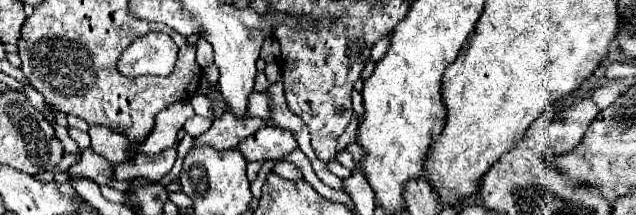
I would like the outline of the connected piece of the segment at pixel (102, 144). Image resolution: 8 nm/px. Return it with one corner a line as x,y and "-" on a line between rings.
92,125
88,129
88,135
92,139
92,149
102,155
104,159
108,159
110,163
120,163
126,159
126,147
128,147
128,157
138,155
138,149
144,145
144,141
140,143
132,143
126,141
126,137
122,137
120,133
108,129
108,127
98,127

